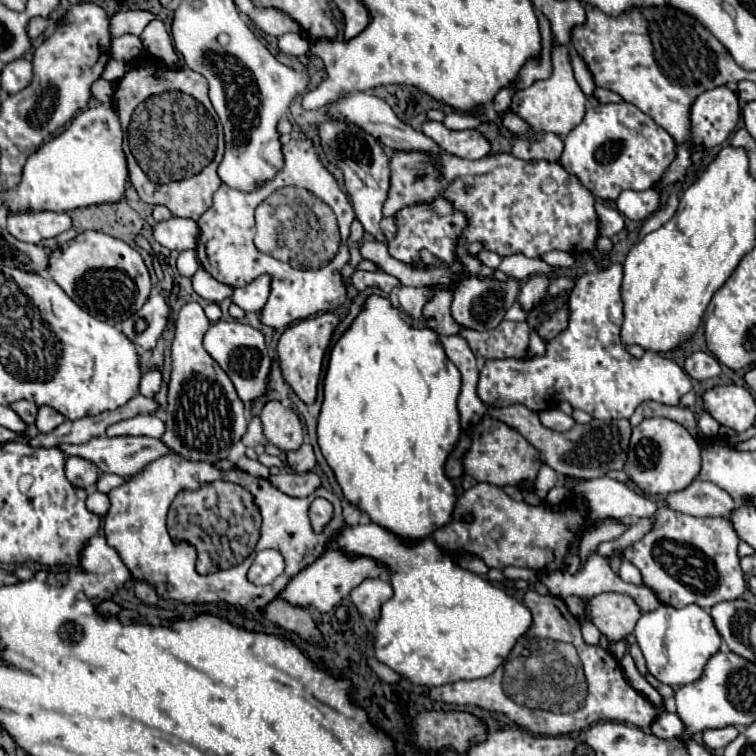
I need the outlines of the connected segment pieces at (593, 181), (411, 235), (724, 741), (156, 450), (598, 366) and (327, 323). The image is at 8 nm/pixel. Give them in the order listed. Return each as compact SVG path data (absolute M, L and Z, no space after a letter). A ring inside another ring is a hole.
M615 103L615 105L599 105L589 107L583 121L563 137L563 153L559 157L559 163L573 175L581 179L581 183L599 199L611 199L615 201L623 189L643 191L651 189L655 183L659 183L663 171L669 167L669 163L675 159L675 141L673 137L659 127L651 117L647 117L643 111L639 111L631 103Z
M437 197L433 203L419 203L415 207L405 207L395 217L397 217L399 231L397 231L397 237L391 239L391 243L389 243L389 253L395 259L399 259L403 263L413 263L417 259L419 249L429 249L439 259L447 261L449 269L453 269L455 273L461 273L461 265L455 257L453 247L455 247L455 239L465 229L467 219L461 211L455 211L447 199Z
M723 727L723 729L703 731L703 741L705 741L705 747L709 747L709 749L727 747L735 737L737 737L737 729L735 727Z
M95 437L85 445L61 445L59 449L65 455L77 455L95 463L103 473L115 473L125 479L139 475L151 461L171 453L171 449L167 449L167 445L163 445L161 439L151 437Z
M611 265L597 273L581 275L575 281L575 289L569 295L569 323L559 335L551 341L545 341L545 353L533 357L509 357L509 359L487 359L481 373L477 393L485 405L527 405L527 409L541 413L549 407L559 405L561 401L569 401L573 409L581 409L595 419L621 419L631 417L637 405L643 401L657 401L663 405L679 405L681 395L691 391L689 375L671 359L661 357L659 353L647 351L641 359L635 359L627 353L621 343L619 331L623 325L623 303L621 303L621 281L623 281L623 267Z
M319 313L311 319L301 319L301 321L293 323L291 327L285 329L285 333L279 339L277 353L279 353L279 359L281 359L283 377L289 383L289 387L297 393L297 397L307 405L311 405L317 397L315 389L317 389L317 381L319 381L319 373L321 373L321 363L323 363L325 349L331 341L331 335L333 335L333 329L335 329L337 323L339 323L337 315Z

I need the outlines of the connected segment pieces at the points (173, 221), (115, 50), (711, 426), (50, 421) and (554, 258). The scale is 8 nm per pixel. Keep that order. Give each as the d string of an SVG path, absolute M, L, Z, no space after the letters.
M171 217L169 221L157 223L153 235L163 247L173 251L185 251L185 249L195 249L199 227L193 219Z
M123 35L111 41L111 57L117 61L133 61L143 51L141 39L135 35Z
M703 413L701 419L699 419L699 429L701 429L703 435L707 435L707 437L717 437L719 423L717 423L709 413Z
M41 405L39 411L37 411L37 421L35 421L35 425L37 425L37 429L39 429L41 433L49 433L49 431L53 431L55 427L59 427L63 421L65 421L65 417L63 417L59 411L55 411L55 409L49 407L49 405Z
M549 251L545 255L545 261L549 265L555 265L555 267L571 267L575 263L575 259L569 253L563 253L563 251Z

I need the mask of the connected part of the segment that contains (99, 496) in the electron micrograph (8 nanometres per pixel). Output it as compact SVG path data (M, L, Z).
M91 491L89 497L87 497L87 509L95 515L105 515L107 509L109 509L109 497L105 493L99 493L99 491Z

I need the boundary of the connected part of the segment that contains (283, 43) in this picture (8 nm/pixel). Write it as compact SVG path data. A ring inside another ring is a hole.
M287 33L287 35L279 37L279 49L287 55L301 57L309 51L309 43L301 33Z

